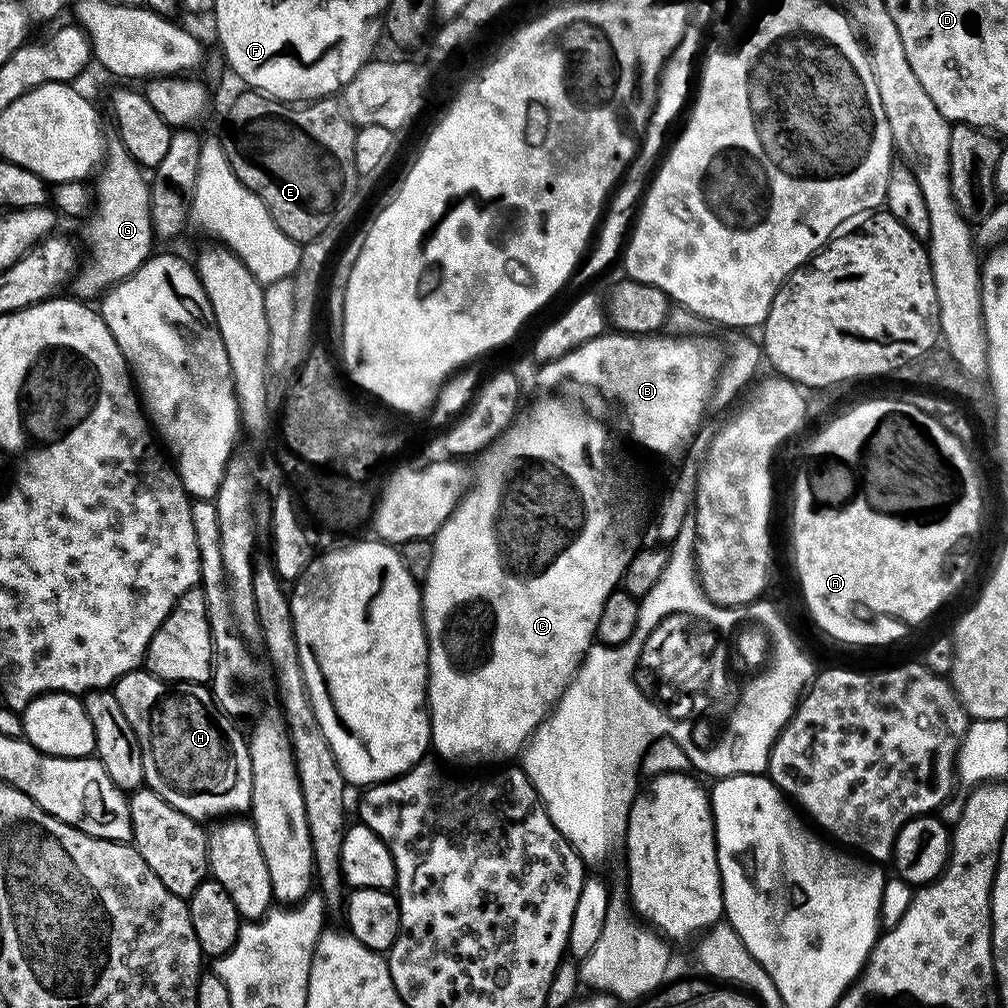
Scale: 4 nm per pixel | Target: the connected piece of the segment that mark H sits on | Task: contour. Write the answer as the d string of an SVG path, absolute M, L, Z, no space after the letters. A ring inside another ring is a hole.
M137 670L126 674L117 680L114 691L118 698L118 706L122 706L122 714L126 714L126 719L134 730L138 738L138 746L142 750L142 770L144 771L144 784L151 788L153 792L160 795L166 802L170 802L172 808L176 808L182 814L186 814L192 820L205 822L211 816L215 818L228 818L233 814L244 814L252 806L252 771L250 770L250 754L248 753L248 742L244 734L240 734L235 728L233 717L228 716L216 704L216 699L212 697L212 689L208 684L178 684L166 680L159 680L147 670Z

